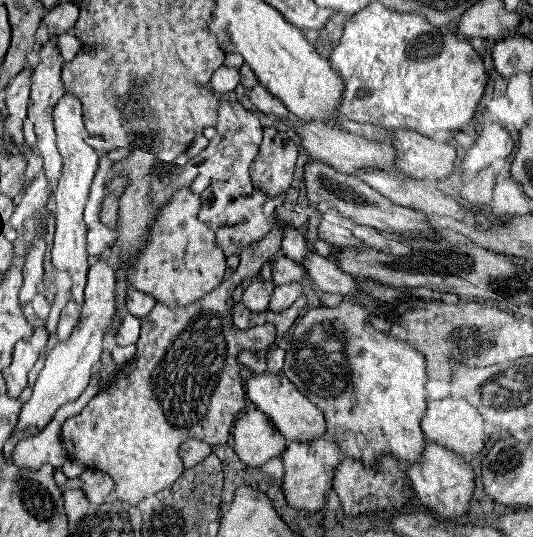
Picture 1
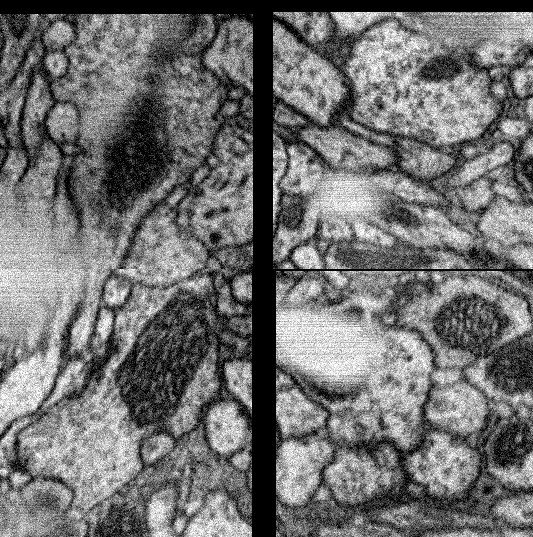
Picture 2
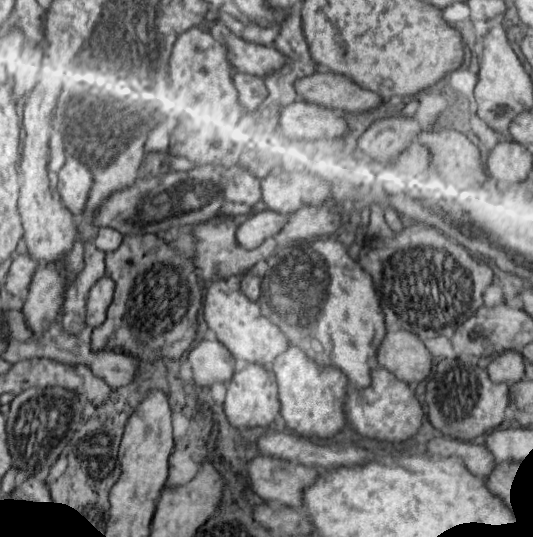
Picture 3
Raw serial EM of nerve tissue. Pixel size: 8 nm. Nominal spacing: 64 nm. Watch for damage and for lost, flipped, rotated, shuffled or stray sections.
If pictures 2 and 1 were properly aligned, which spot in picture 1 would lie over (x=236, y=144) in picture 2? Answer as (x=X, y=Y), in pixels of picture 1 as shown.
(x=230, y=117)

